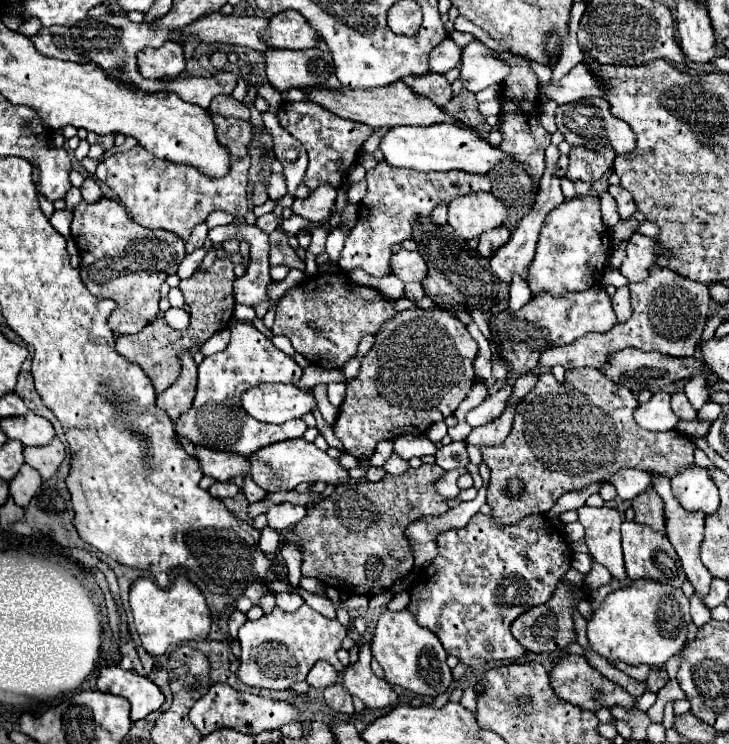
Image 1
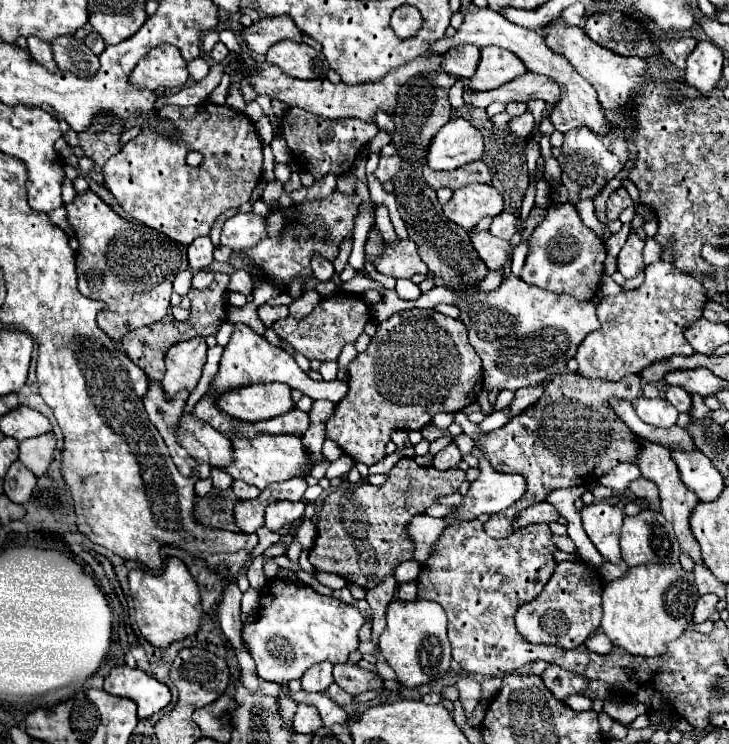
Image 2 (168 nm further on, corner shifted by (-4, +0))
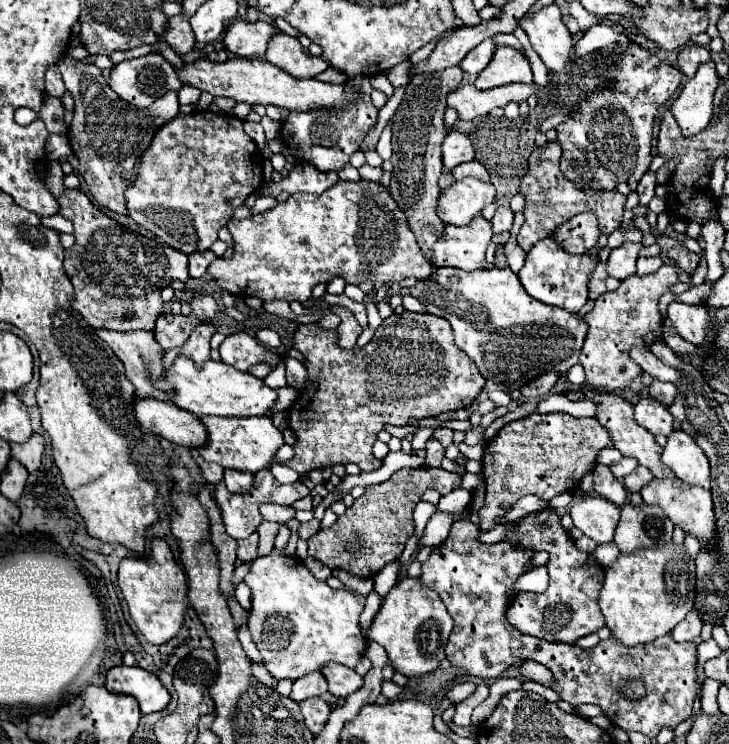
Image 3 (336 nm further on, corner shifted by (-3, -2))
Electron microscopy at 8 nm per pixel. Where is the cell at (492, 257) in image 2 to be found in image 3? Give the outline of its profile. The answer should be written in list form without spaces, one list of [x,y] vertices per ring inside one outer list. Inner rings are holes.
[[[477,214],[467,226],[447,224],[443,236],[433,244],[433,266],[477,270],[485,262],[485,250],[493,236],[491,222]]]

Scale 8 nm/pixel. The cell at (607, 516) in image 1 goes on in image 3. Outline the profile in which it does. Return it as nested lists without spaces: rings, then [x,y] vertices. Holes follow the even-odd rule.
[[[585,496],[577,500],[569,508],[569,514],[573,524],[597,544],[613,540],[613,532],[619,522],[619,506],[603,496]]]

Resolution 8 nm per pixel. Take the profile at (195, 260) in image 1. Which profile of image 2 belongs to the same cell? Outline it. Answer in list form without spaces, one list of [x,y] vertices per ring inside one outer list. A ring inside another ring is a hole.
[[[232,208],[230,210],[227,210],[223,214],[221,214],[217,219],[216,223],[214,224],[213,228],[211,229],[211,232],[209,234],[209,237],[215,247],[219,246],[220,243],[220,234],[222,230],[222,226],[224,225],[224,222],[228,220],[228,218],[231,218],[233,215],[237,214],[237,209]]]

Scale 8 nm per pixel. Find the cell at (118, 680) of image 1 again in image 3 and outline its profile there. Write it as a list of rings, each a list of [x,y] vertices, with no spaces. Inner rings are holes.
[[[115,666],[107,672],[107,684],[105,688],[109,692],[121,692],[121,694],[129,694],[135,696],[135,700],[139,702],[139,708],[143,714],[151,714],[151,712],[159,712],[169,704],[169,692],[167,688],[161,684],[161,680],[139,668],[139,666]]]

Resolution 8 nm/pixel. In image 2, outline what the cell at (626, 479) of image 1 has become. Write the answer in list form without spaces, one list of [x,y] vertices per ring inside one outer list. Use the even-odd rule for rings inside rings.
[[[618,464],[616,468],[612,468],[612,472],[600,478],[600,484],[612,488],[616,494],[624,494],[628,492],[630,482],[634,482],[638,476],[640,476],[638,464]]]

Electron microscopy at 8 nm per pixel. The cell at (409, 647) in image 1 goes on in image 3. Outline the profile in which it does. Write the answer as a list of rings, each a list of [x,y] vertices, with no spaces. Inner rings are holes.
[[[403,576],[385,596],[381,610],[373,618],[367,638],[379,642],[393,664],[405,676],[423,676],[433,672],[445,658],[445,644],[453,630],[453,618],[443,606],[439,594],[421,584],[419,578]]]

